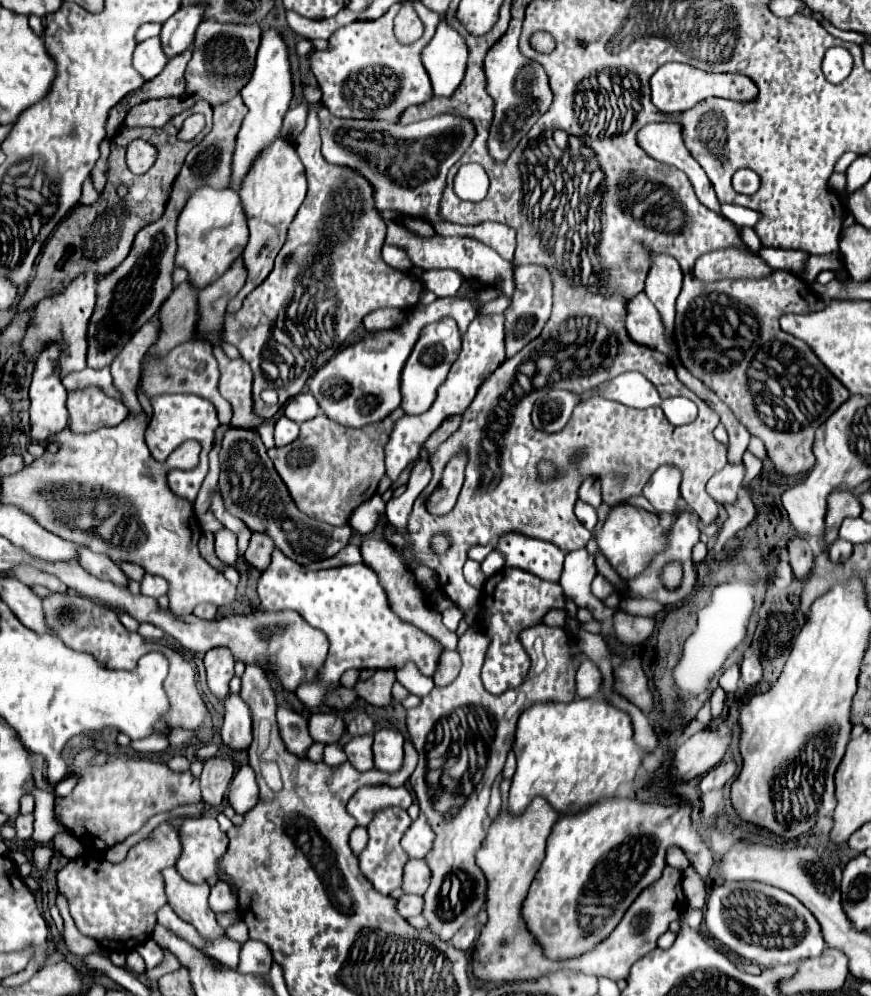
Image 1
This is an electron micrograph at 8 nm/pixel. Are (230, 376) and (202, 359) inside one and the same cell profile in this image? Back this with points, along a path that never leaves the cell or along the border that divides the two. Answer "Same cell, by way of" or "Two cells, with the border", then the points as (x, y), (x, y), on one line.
Two cells, with the border (213, 346), (213, 355), (217, 359), (217, 363), (219, 363), (219, 371), (221, 372), (219, 391), (233, 407), (233, 417), (229, 425)

